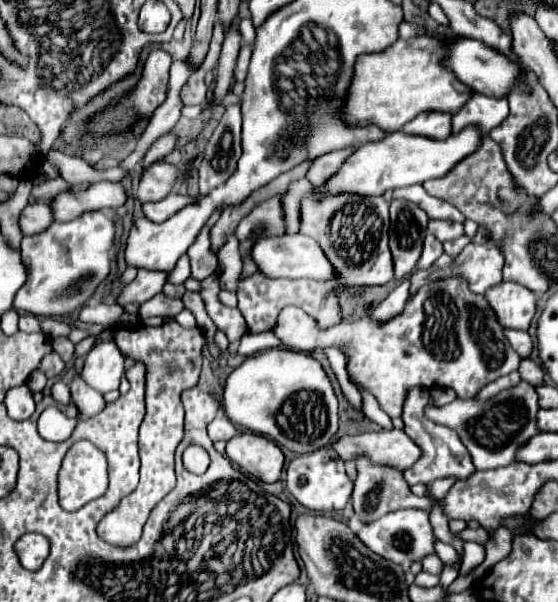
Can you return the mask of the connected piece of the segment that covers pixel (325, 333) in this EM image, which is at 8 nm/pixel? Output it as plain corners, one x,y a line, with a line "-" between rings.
456,278
426,284
424,290
418,290
418,294
406,302
404,312
394,320
386,322
386,326
374,326
374,322
370,322
370,318
366,316
356,322
340,322
322,330
318,328
318,322
304,310
288,306
282,310
278,324
274,326
274,334
284,342
284,346
296,350
314,350
314,346
338,348
344,356
348,356
348,374
352,376
352,380
358,382
362,388
370,390
378,398
382,410
390,414
390,418
402,414
402,402
406,390
410,388
434,388
437,385
437,388
452,388
458,398
474,398
488,382
494,382
496,378
518,370
520,364
520,356
510,350
504,328
498,324
496,314
494,310
490,310
484,296
470,292
466,282

